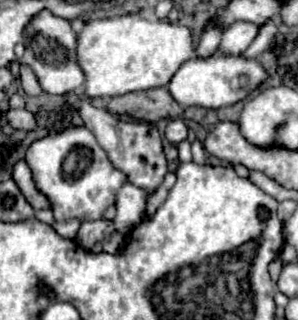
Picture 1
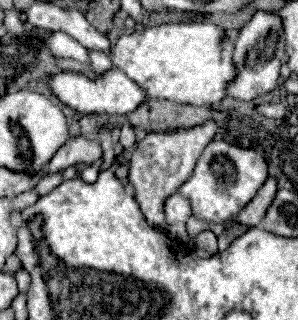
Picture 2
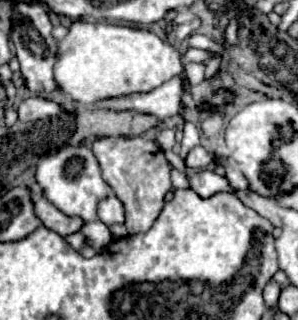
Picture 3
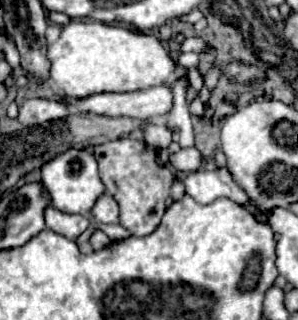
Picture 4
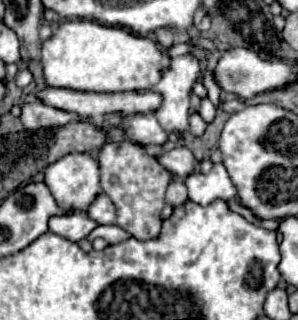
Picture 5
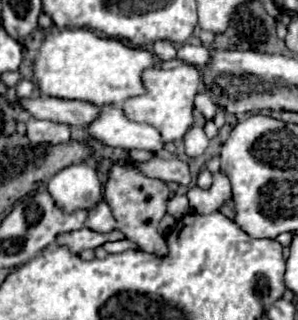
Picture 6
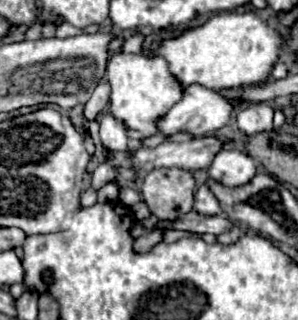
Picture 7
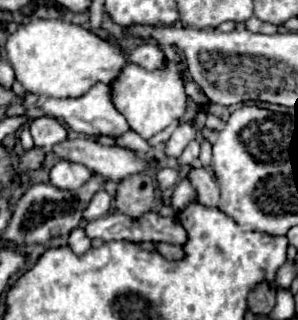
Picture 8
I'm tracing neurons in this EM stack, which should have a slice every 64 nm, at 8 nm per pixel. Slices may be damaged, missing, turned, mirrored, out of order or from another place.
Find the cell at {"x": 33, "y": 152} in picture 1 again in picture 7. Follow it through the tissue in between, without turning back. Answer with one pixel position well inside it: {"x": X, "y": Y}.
{"x": 231, "y": 169}

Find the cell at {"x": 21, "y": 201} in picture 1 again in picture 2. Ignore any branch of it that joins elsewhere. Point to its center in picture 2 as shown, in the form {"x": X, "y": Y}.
{"x": 288, "y": 217}

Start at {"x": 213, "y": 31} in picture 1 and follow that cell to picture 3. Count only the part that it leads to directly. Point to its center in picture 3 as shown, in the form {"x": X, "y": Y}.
{"x": 195, "y": 71}

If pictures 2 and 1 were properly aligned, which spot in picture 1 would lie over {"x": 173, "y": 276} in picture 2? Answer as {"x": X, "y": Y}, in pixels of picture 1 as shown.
{"x": 127, "y": 268}

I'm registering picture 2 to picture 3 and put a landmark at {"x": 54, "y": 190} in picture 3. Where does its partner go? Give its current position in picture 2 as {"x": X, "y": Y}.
{"x": 241, "y": 190}

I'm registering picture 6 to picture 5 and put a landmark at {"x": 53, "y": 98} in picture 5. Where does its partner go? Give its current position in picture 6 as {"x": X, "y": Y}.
{"x": 54, "y": 108}

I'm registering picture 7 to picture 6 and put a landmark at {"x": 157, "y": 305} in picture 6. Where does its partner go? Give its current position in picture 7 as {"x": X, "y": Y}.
{"x": 153, "y": 292}

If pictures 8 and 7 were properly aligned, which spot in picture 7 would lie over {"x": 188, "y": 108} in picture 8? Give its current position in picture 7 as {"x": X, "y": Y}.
{"x": 110, "y": 110}

